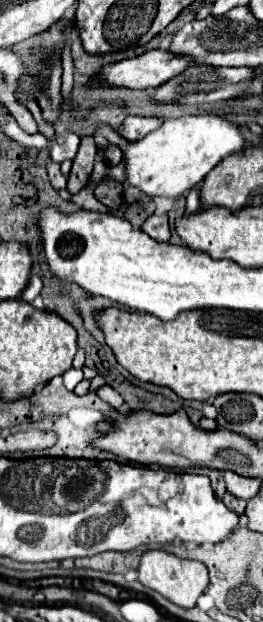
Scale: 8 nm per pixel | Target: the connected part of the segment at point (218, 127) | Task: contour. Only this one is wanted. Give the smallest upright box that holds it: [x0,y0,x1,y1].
[96,113,246,197]

